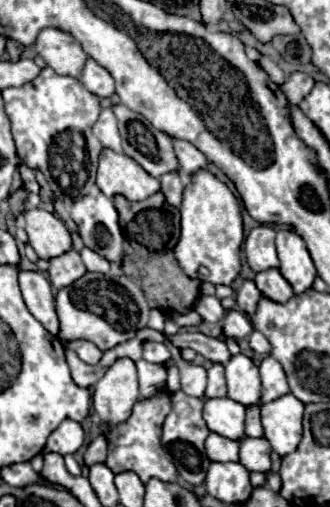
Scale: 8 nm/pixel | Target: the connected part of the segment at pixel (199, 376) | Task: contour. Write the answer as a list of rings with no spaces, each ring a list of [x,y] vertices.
[[[170,341],[164,344],[169,348],[172,359],[177,365],[180,373],[180,390],[188,396],[202,398],[206,388],[206,370],[202,366],[194,366],[180,357],[180,351]]]

